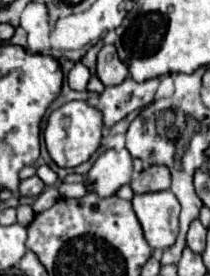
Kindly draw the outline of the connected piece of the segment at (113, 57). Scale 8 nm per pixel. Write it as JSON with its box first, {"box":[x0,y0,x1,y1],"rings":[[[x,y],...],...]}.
{"box":[96,45,128,87],"rings":[[[104,45],[98,53],[98,67],[96,67],[98,79],[106,87],[120,85],[128,77],[128,67],[118,59],[114,45]]]}

